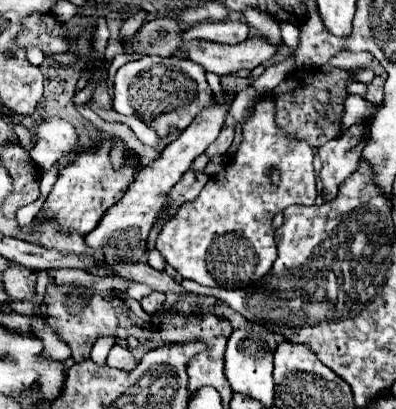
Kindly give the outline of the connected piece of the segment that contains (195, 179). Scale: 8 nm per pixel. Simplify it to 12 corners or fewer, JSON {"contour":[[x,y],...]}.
{"contour":[[187,170],[169,194],[171,216],[195,198],[207,182],[205,172]]}

